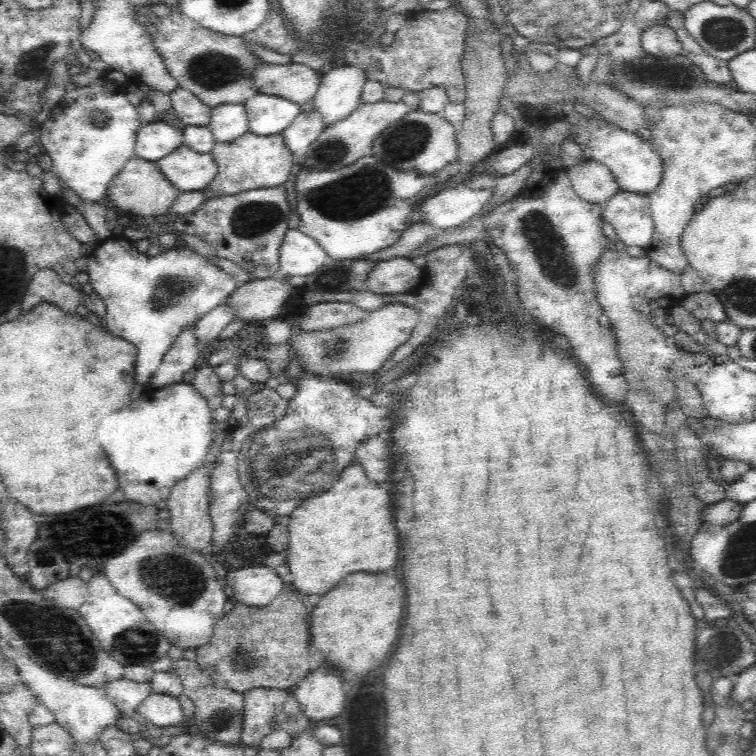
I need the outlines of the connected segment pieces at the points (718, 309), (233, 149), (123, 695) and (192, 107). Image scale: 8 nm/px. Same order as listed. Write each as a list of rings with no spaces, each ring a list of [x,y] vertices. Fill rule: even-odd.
[[[711,290],[687,294],[677,305],[684,308],[693,317],[702,320],[710,320],[718,324],[728,319],[723,303],[712,294]]]
[[[250,131],[231,143],[216,143],[212,157],[218,167],[215,179],[203,189],[206,198],[239,195],[240,192],[256,188],[272,188],[286,182],[292,168],[296,168],[290,149],[284,143],[282,133],[270,136],[258,136]]]
[[[124,677],[118,680],[108,680],[100,684],[100,689],[104,689],[108,699],[120,709],[122,714],[134,712],[140,702],[152,692],[150,683],[132,682]]]
[[[176,88],[169,95],[173,113],[186,127],[203,127],[209,124],[212,107],[204,104],[192,92]]]

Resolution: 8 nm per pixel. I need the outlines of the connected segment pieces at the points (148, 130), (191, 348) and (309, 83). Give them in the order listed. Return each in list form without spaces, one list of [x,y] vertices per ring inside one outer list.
[[[162,119],[146,124],[142,122],[136,132],[133,156],[156,162],[176,150],[183,142],[183,131],[178,131]]]
[[[190,325],[188,328],[184,328],[152,375],[149,380],[150,384],[156,388],[164,388],[168,384],[182,382],[182,376],[196,368],[200,352],[198,339],[194,335],[194,326]]]
[[[262,62],[253,70],[253,83],[259,94],[280,96],[299,105],[314,99],[320,79],[312,68],[294,62]]]

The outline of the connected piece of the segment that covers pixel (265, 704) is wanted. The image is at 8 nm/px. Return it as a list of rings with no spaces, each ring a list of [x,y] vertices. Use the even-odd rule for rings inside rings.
[[[255,688],[243,694],[243,727],[240,744],[257,746],[278,724],[274,717],[283,710],[288,695],[278,688]]]

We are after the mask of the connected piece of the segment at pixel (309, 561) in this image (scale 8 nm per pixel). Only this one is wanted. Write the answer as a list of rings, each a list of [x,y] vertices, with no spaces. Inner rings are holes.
[[[352,464],[344,468],[336,484],[328,492],[324,492],[318,498],[304,500],[298,508],[289,514],[287,524],[288,534],[288,566],[294,580],[290,583],[291,588],[296,588],[302,594],[326,594],[332,590],[344,576],[352,572],[384,572],[398,564],[398,532],[392,516],[392,498],[390,492],[380,488],[374,482],[368,482],[364,476],[364,470],[360,464]]]

